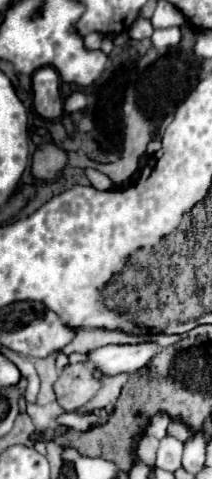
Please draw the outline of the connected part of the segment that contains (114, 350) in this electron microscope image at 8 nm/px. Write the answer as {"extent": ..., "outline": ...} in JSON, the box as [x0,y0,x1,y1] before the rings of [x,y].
{"extent":[89,342,159,374],"outline":[[[143,342],[143,344],[115,344],[89,352],[93,366],[105,374],[133,374],[143,368],[155,354],[159,354],[159,344]]]}

